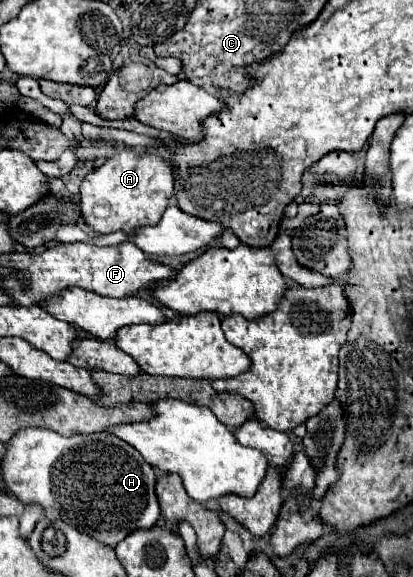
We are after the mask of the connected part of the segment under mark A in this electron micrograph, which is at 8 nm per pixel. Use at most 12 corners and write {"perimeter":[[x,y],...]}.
{"perimeter":[[132,147],[80,185],[94,233],[154,225],[172,165]]}

